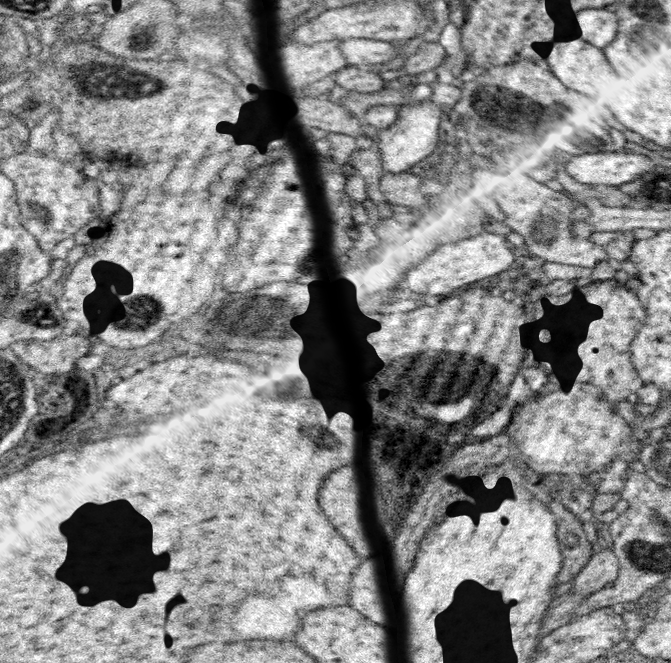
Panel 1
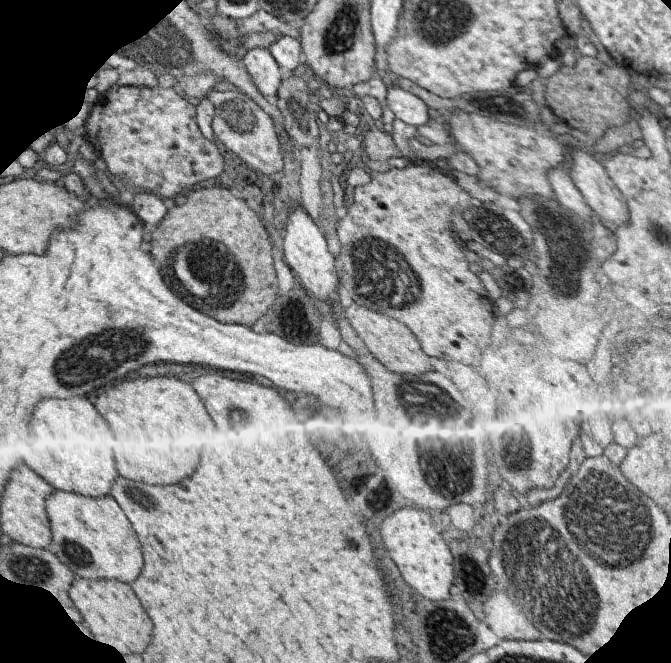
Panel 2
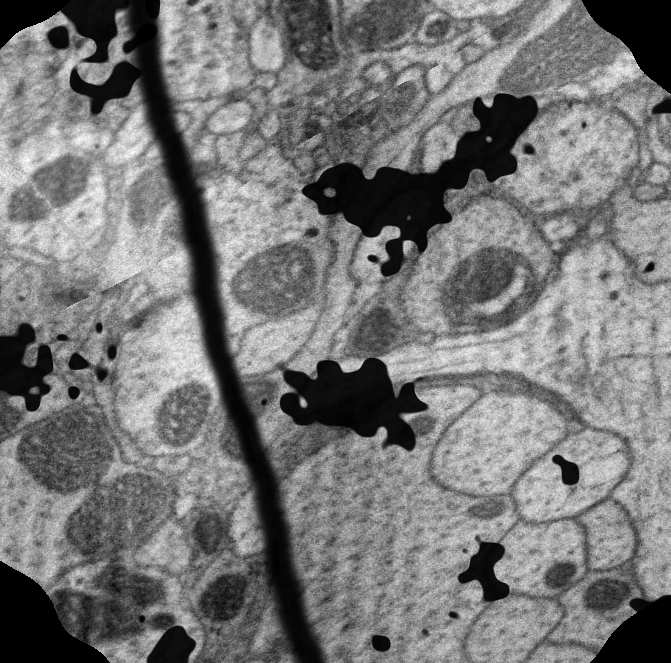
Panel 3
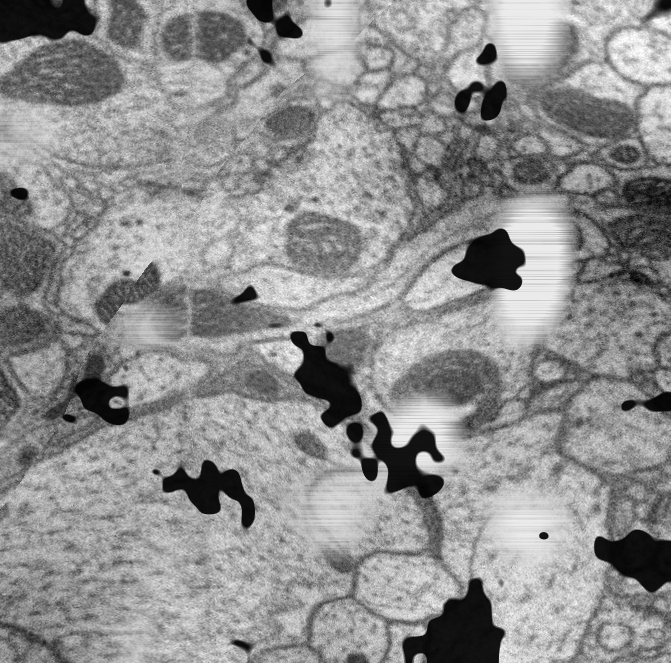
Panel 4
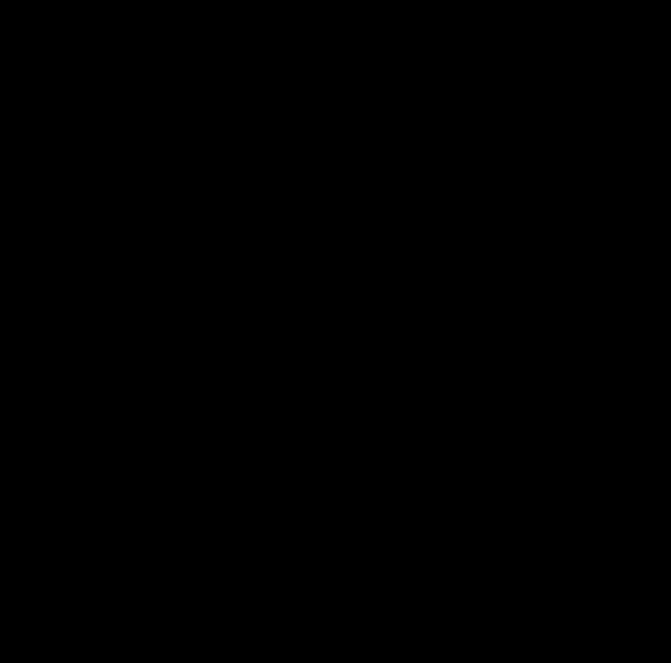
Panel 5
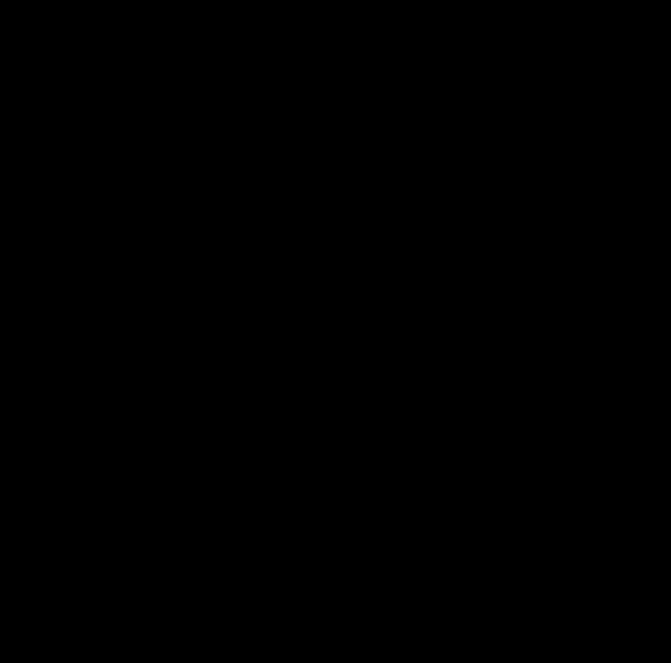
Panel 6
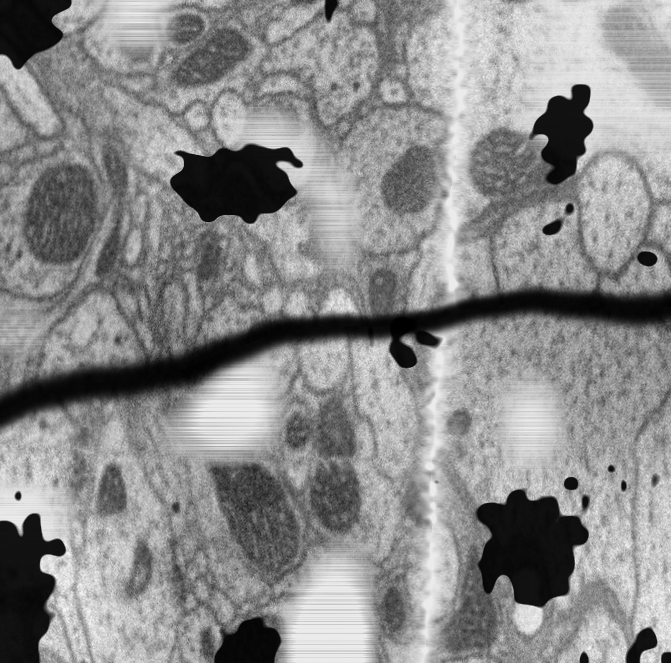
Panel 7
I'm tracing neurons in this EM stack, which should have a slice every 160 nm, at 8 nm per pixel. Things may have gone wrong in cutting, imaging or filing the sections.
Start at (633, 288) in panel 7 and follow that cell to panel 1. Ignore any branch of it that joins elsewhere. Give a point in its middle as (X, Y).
(355, 652)

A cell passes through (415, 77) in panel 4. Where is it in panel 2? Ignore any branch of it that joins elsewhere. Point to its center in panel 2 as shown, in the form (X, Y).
(409, 108)

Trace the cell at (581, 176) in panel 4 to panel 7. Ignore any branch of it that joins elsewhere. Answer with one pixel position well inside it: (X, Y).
(230, 116)

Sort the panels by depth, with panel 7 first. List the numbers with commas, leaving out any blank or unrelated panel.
7, 2, 3, 4, 1

